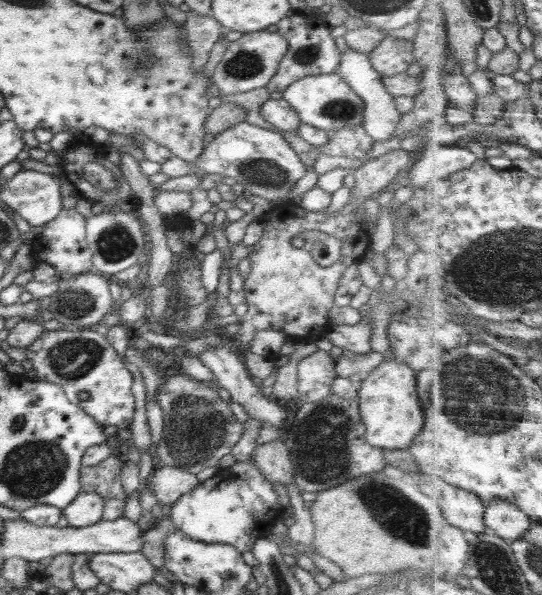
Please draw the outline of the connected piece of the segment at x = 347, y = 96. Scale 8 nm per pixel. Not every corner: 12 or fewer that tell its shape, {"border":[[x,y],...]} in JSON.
{"border":[[337,72],[300,78],[282,98],[302,123],[362,126],[364,101]]}

